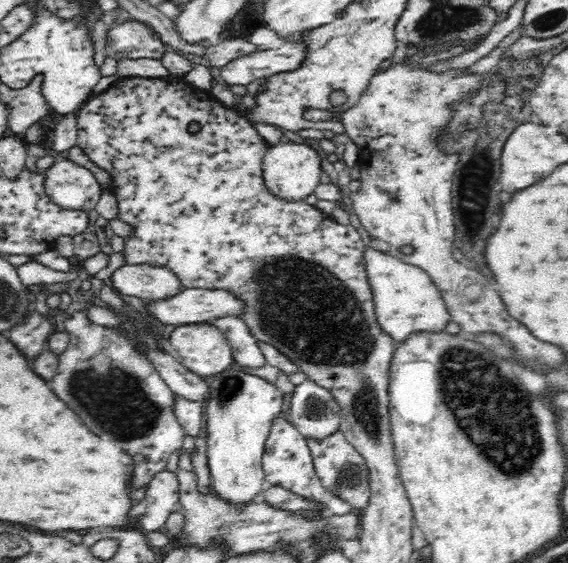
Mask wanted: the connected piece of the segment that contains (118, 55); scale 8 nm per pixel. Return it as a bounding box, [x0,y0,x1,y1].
[104,20,171,60]

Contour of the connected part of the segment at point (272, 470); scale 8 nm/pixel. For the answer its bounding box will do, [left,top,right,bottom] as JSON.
[262,416,357,515]

